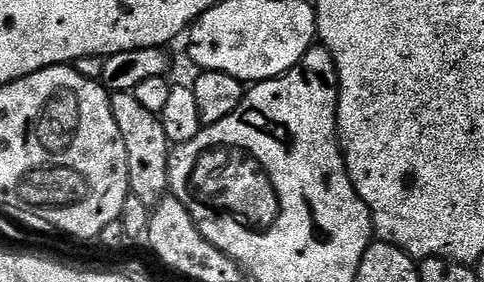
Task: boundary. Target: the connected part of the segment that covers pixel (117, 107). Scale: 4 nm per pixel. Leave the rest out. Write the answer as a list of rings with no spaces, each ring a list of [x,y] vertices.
[[[135,92],[111,94],[110,111],[114,113],[114,123],[118,123],[122,143],[126,145],[129,194],[136,197],[138,203],[154,207],[170,193],[168,159],[172,156],[173,146],[166,139],[159,116],[154,111],[146,111],[146,107],[138,103]]]

